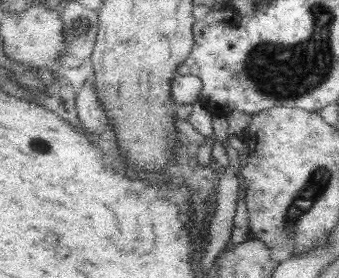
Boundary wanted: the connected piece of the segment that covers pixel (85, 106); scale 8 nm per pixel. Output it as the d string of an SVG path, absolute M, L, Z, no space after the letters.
M89 83L83 84L80 88L76 102L81 124L87 132L97 134L97 132L103 132L103 128L107 128L109 119L105 107L96 96L96 89L93 90Z

